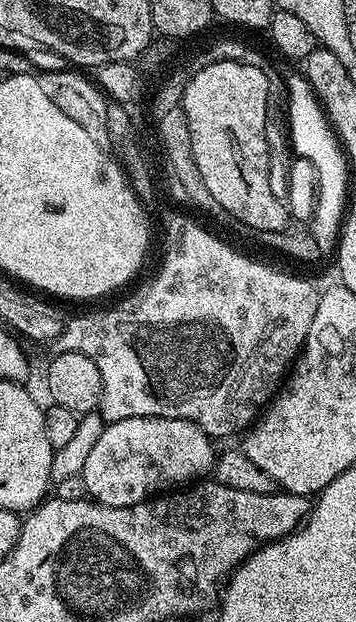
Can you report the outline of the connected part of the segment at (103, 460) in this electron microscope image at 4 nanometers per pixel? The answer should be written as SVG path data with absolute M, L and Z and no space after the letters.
M149 416L106 424L80 473L86 495L95 504L127 508L169 493L211 475L216 459L214 444L215 441L193 420Z

